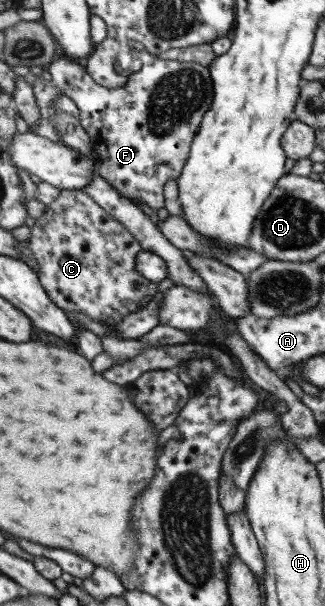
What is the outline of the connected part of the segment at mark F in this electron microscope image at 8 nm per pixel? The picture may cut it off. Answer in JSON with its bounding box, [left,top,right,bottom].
[45,47,213,210]

